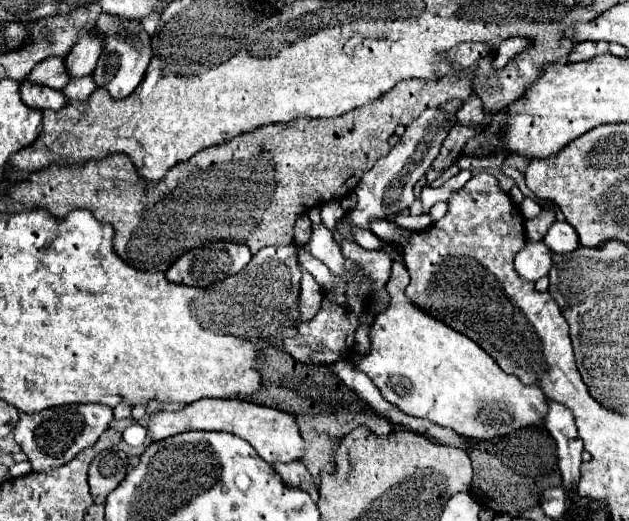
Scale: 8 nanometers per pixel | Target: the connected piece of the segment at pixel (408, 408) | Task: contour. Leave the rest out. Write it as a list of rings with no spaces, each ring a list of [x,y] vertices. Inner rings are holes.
[[[396,261],[386,283],[390,297],[388,307],[376,315],[370,327],[370,351],[360,359],[360,363],[356,363],[356,367],[364,371],[380,389],[386,401],[396,405],[406,415],[428,419],[440,427],[450,427],[458,435],[472,439],[492,439],[496,435],[506,435],[544,419],[548,405],[546,395],[538,387],[528,387],[516,375],[504,373],[498,363],[472,339],[452,331],[442,321],[424,313],[418,305],[412,305],[412,301],[408,301],[404,295],[404,283],[408,283],[408,271],[404,269],[402,261]]]

